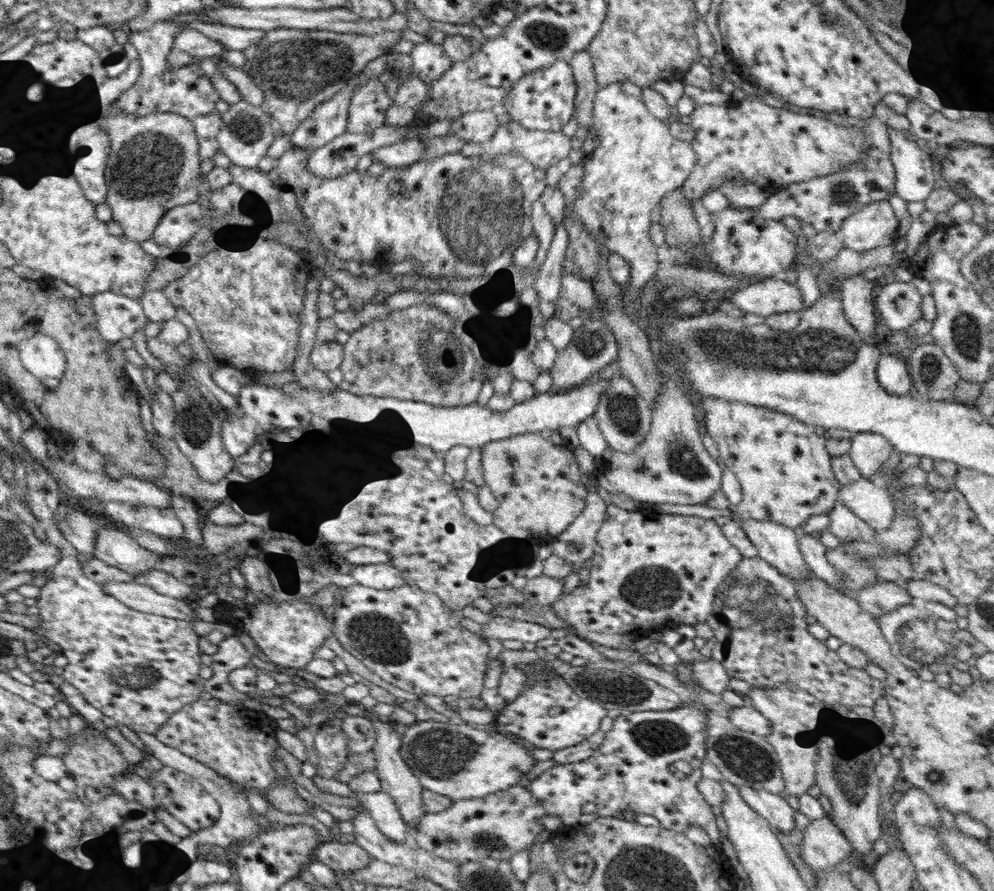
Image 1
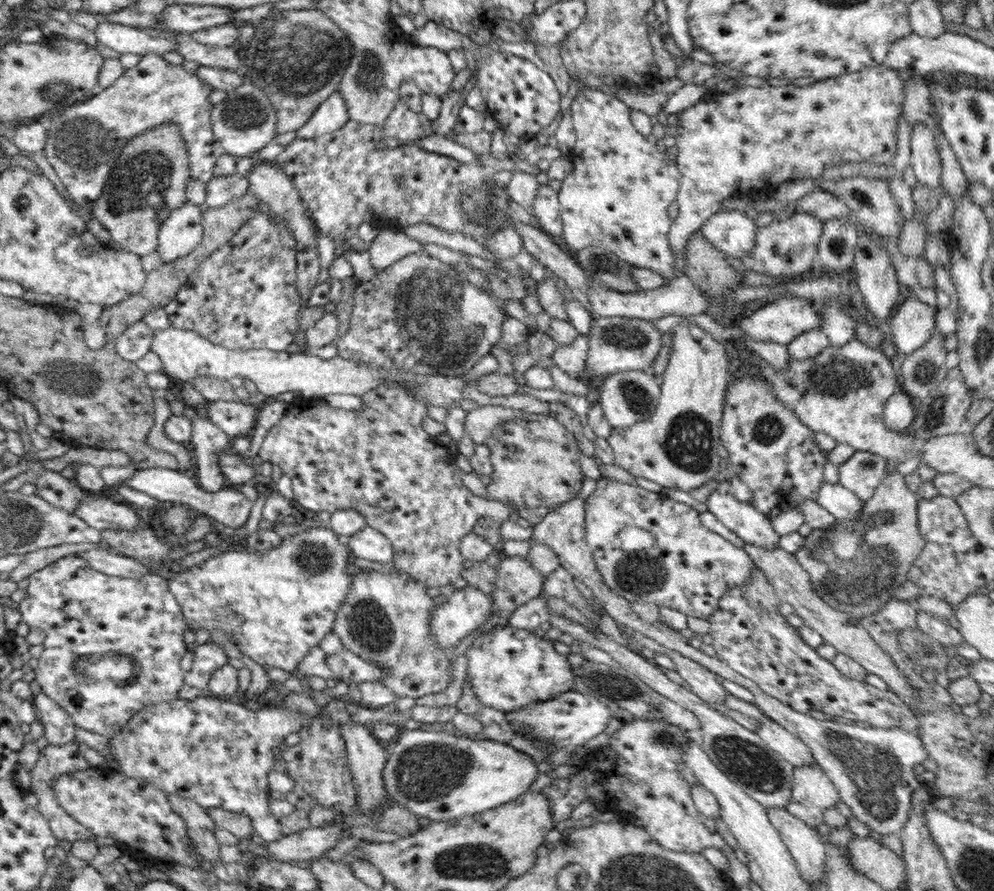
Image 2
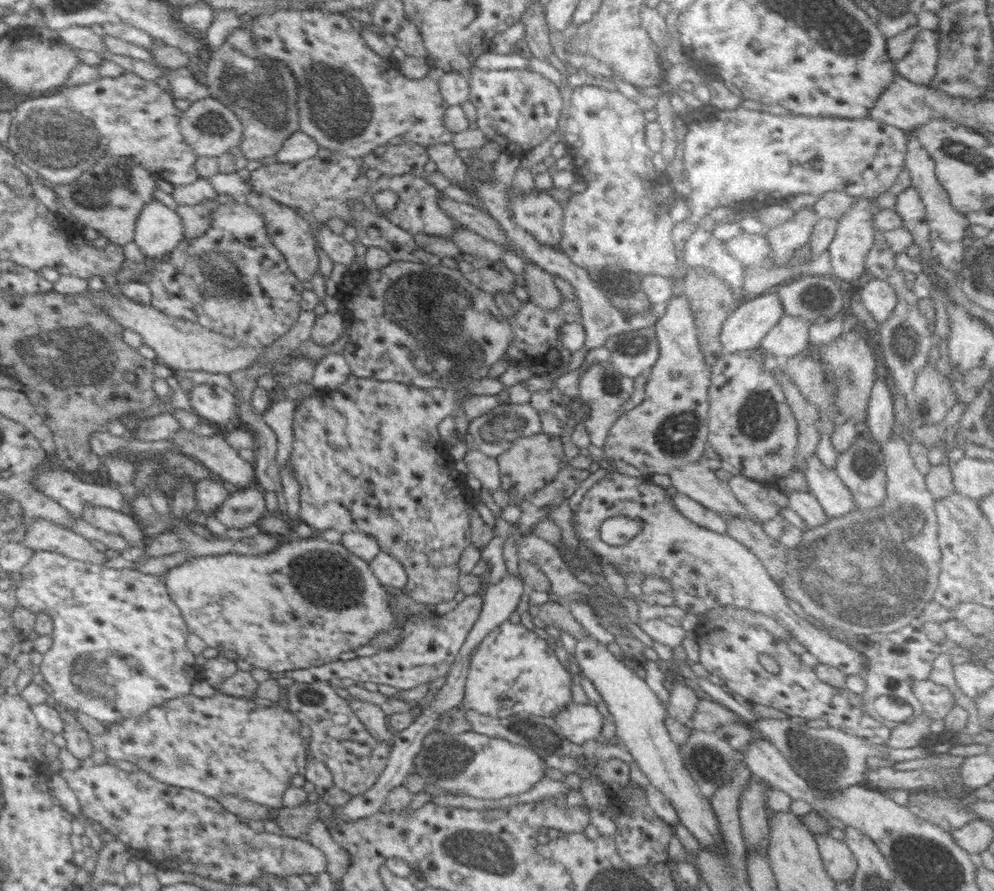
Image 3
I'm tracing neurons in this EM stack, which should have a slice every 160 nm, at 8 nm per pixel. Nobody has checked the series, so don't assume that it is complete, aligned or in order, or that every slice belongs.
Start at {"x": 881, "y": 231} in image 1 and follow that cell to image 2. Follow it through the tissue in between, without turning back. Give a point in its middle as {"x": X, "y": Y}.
{"x": 874, "y": 204}

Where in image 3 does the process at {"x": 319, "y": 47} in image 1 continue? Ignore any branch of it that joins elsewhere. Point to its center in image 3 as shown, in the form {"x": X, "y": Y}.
{"x": 257, "y": 88}

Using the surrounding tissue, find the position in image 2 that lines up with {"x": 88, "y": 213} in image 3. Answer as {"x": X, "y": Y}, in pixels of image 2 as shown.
{"x": 104, "y": 225}

